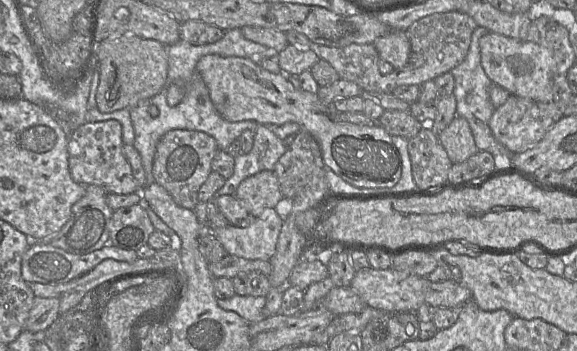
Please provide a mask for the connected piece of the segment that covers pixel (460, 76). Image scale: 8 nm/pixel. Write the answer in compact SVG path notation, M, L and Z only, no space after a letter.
M480 26L473 31L469 50L465 59L450 71L455 80L453 94L456 99L457 116L465 118L469 123L475 144L479 151L487 151L493 156L508 155L511 157L512 162L512 155L514 154L495 139L489 127L489 121L495 111L489 97L489 90L493 82L486 75L481 65L479 48L480 38L488 32L488 29Z

